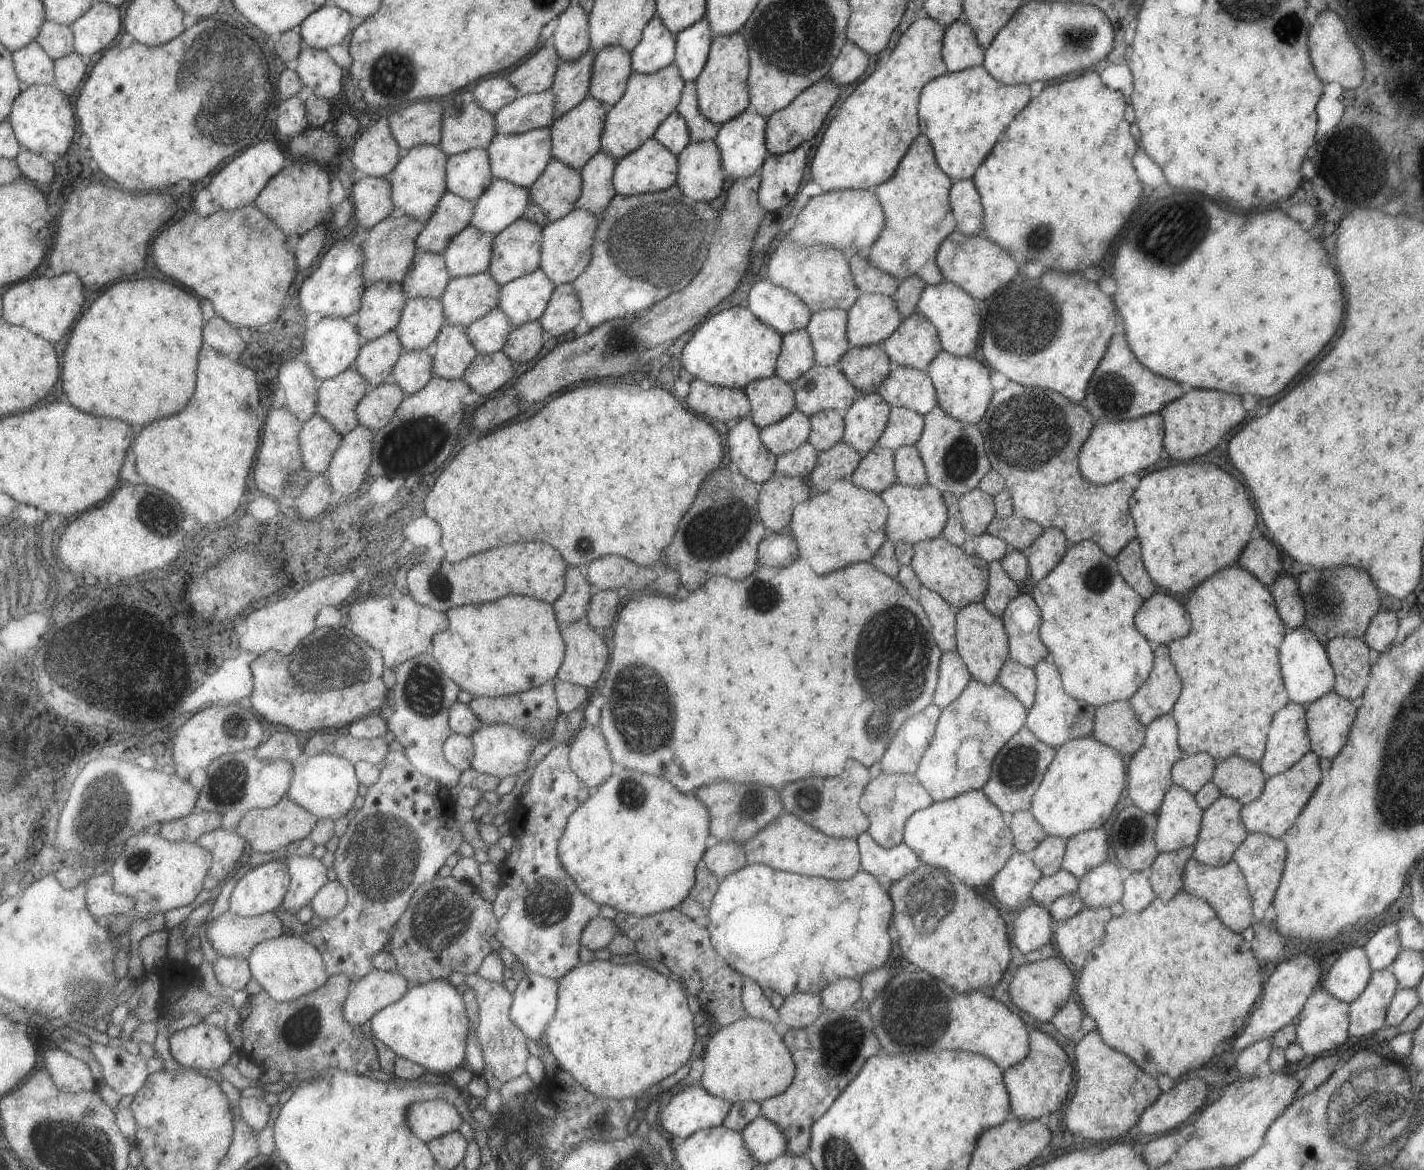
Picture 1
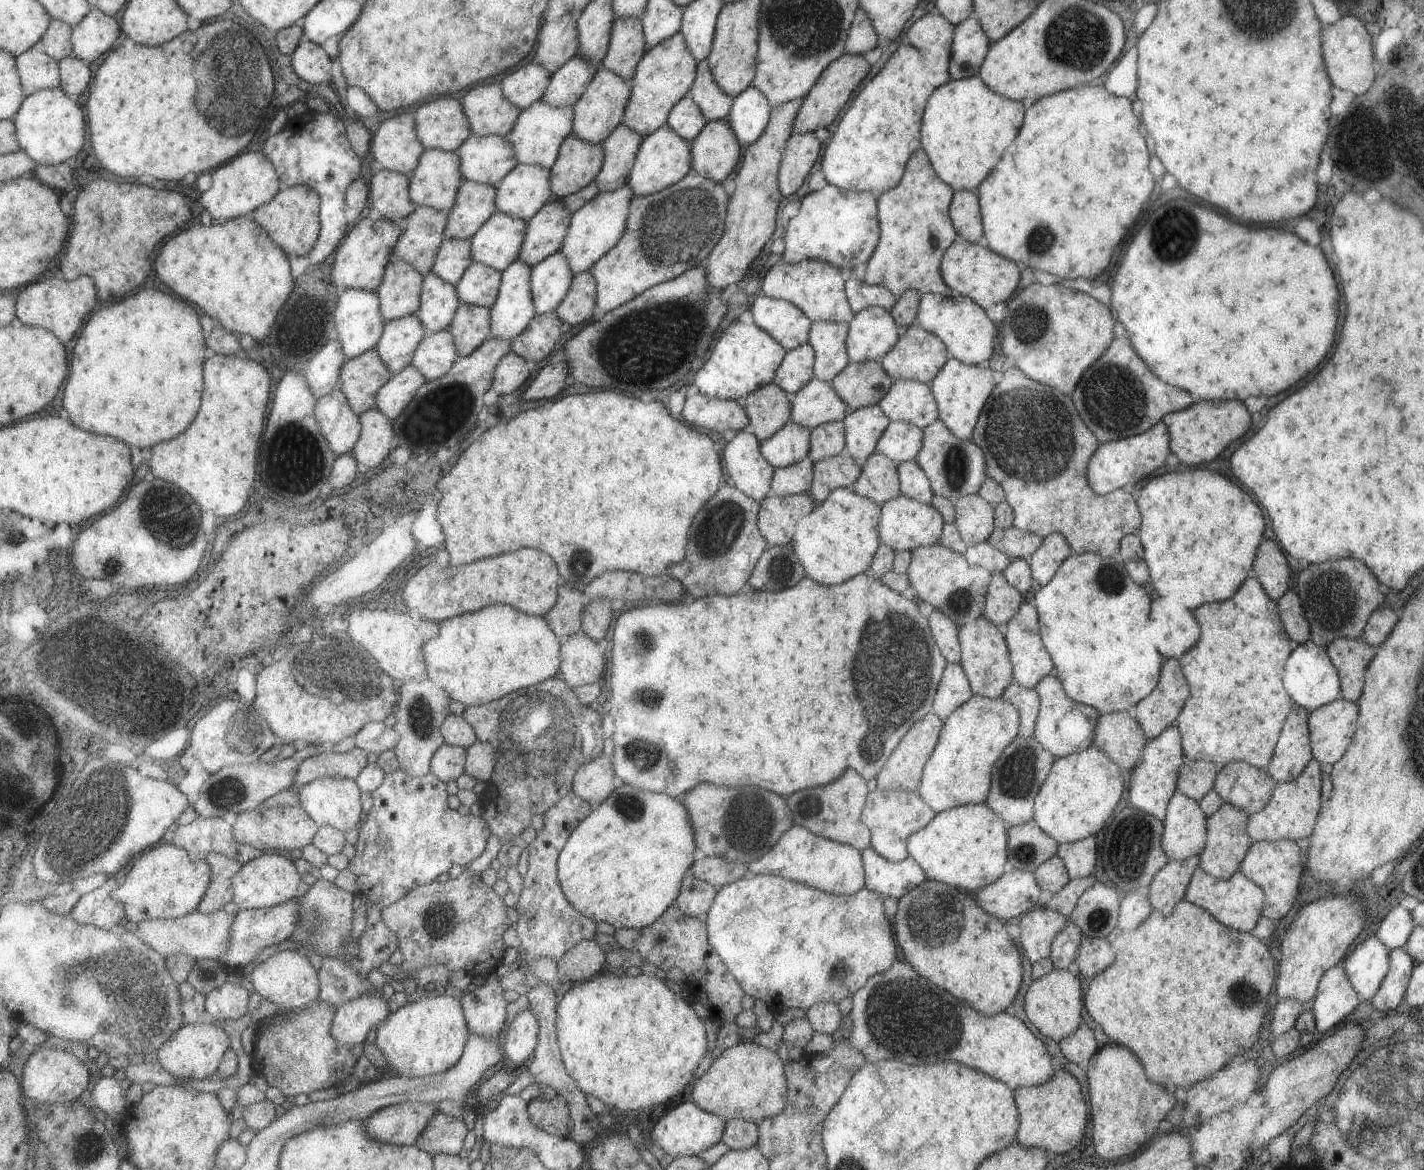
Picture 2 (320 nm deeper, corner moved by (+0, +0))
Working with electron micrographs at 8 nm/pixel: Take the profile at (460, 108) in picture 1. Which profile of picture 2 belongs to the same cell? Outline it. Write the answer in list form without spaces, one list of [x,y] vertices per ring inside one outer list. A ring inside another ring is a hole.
[[[497,82],[471,88],[461,101],[469,117],[472,135],[506,137],[520,114],[520,108],[504,97]]]

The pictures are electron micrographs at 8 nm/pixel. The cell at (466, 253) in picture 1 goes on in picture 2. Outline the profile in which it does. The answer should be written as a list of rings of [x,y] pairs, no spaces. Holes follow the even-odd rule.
[[[496,211],[470,238],[472,262],[478,262],[495,270],[508,268],[520,254],[527,222]]]

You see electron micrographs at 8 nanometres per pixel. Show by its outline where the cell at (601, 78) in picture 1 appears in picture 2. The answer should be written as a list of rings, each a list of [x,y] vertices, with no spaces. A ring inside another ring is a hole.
[[[617,17],[612,22],[608,49],[601,66],[630,80],[646,49],[640,18]]]

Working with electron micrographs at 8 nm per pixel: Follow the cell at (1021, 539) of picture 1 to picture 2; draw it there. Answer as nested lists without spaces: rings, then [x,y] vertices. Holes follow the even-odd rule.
[[[1012,526],[1003,530],[994,528],[986,541],[1012,560],[1028,559],[1042,543],[1042,538],[1030,532],[1020,531]]]

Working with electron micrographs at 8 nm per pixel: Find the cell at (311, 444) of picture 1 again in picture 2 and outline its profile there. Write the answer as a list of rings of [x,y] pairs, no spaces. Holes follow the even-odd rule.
[[[342,388],[318,399],[316,417],[337,456],[354,450],[362,424]]]

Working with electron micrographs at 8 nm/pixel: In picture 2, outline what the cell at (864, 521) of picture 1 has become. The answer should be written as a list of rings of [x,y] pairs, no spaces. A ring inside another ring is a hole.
[[[846,487],[833,489],[827,498],[815,504],[814,509],[797,521],[791,547],[804,568],[805,576],[816,583],[829,586],[869,572],[870,564],[879,546],[878,522],[880,506],[860,497]]]

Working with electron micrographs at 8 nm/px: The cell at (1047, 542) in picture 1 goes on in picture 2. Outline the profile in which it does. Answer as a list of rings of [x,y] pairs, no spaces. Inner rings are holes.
[[[1051,533],[1042,538],[1037,550],[1027,559],[1033,580],[1042,587],[1053,578],[1059,565],[1072,553],[1072,548],[1061,534]]]

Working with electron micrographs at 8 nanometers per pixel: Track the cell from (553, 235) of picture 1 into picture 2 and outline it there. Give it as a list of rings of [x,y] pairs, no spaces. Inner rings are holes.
[[[625,182],[614,191],[595,195],[570,214],[569,226],[559,251],[566,258],[573,274],[587,271],[598,258],[601,258],[601,255],[617,244],[625,232],[629,201],[633,195],[633,191]]]

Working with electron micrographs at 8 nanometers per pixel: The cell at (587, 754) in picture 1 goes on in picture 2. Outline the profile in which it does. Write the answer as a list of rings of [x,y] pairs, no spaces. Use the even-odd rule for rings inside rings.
[[[602,752],[596,754],[593,760],[588,763],[580,764],[572,778],[572,791],[581,800],[587,801],[593,807],[600,805],[609,796],[609,793],[614,789],[613,777],[614,768],[611,764],[611,758]]]

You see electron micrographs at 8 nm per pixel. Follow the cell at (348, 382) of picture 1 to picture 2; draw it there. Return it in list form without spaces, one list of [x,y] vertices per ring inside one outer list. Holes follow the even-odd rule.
[[[375,348],[347,360],[341,371],[339,388],[347,395],[353,410],[361,416],[376,407],[377,393],[392,376],[392,370]]]

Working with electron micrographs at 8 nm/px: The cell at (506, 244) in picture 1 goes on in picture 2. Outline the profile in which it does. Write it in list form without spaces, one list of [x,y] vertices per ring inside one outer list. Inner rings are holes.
[[[557,198],[547,201],[527,222],[527,233],[517,259],[530,267],[562,247],[570,212]]]

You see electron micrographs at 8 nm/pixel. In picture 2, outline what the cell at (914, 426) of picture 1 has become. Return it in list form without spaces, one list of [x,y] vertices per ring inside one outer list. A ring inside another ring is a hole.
[[[889,421],[877,439],[874,452],[885,455],[896,465],[913,461],[922,445],[922,430],[903,421]]]

